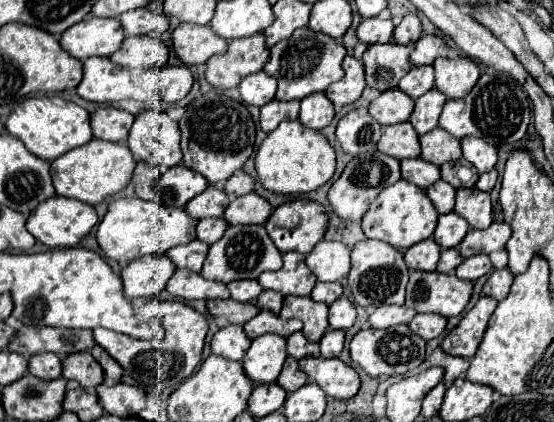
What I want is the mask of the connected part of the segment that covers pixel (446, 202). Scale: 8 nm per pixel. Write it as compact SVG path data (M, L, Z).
M438 180L436 184L432 184L426 190L426 196L432 200L434 208L438 210L438 214L448 214L454 210L454 196L456 196L456 188L452 188L448 182Z

